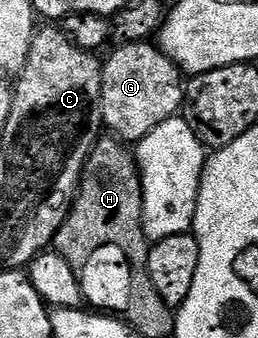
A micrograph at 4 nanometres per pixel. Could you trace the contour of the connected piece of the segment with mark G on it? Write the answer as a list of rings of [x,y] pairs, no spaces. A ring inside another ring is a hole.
[[[152,41],[121,43],[109,59],[103,60],[102,85],[100,86],[100,114],[105,128],[125,144],[135,145],[149,135],[162,121],[177,118],[186,98],[186,79],[176,62]]]

